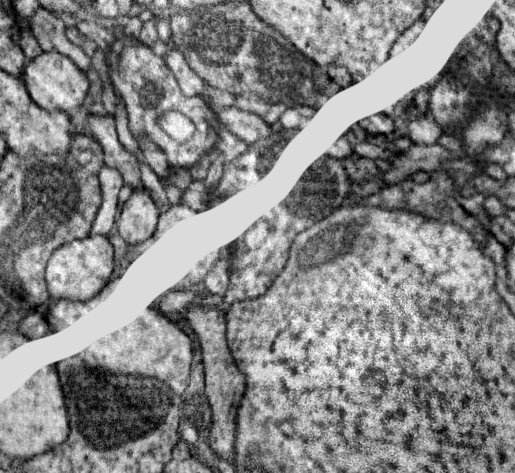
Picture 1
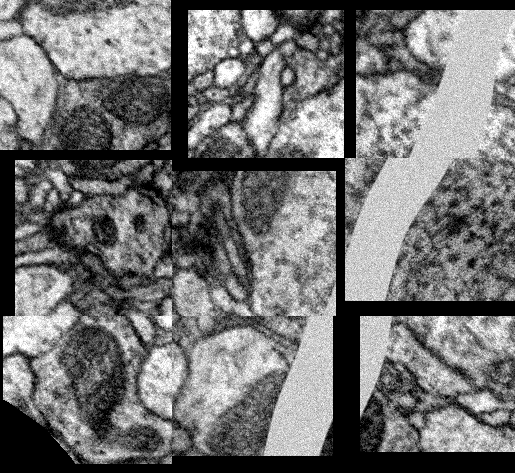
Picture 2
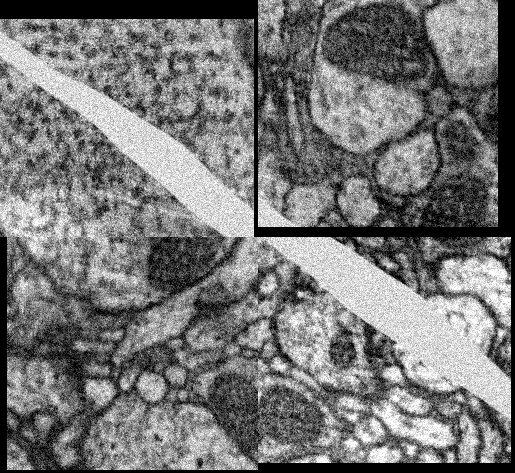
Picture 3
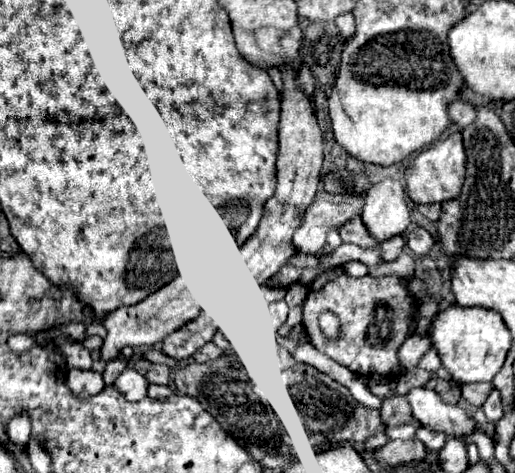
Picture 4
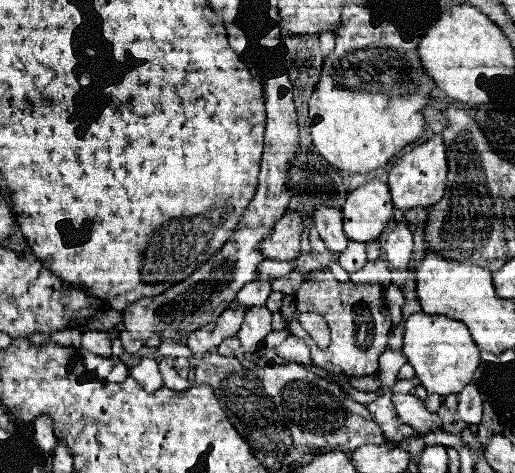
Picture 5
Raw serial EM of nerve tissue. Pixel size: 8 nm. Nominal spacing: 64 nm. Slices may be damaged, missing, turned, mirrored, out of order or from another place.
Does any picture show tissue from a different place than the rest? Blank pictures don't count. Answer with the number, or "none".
none

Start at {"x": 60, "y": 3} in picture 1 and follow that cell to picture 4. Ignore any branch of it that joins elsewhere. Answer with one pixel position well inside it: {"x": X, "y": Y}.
{"x": 435, "y": 416}

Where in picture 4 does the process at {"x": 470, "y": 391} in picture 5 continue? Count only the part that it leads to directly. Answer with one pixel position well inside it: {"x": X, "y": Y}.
{"x": 493, "y": 409}

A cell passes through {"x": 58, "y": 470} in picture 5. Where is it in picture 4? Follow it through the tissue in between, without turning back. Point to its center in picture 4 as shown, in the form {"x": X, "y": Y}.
{"x": 41, "y": 461}

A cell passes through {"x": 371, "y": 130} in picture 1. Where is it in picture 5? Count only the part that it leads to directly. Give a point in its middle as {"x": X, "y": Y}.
{"x": 147, "y": 373}

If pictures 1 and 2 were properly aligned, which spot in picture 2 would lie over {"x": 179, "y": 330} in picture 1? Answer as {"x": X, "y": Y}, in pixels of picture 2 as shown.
{"x": 231, "y": 332}

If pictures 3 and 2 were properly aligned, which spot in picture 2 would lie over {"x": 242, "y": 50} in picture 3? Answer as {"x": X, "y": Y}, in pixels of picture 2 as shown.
{"x": 441, "y": 331}

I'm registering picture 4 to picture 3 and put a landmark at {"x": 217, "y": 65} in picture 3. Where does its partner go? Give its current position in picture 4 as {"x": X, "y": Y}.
{"x": 213, "y": 63}

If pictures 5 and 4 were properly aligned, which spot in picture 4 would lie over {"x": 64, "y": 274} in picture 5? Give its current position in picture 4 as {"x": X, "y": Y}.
{"x": 54, "y": 278}

